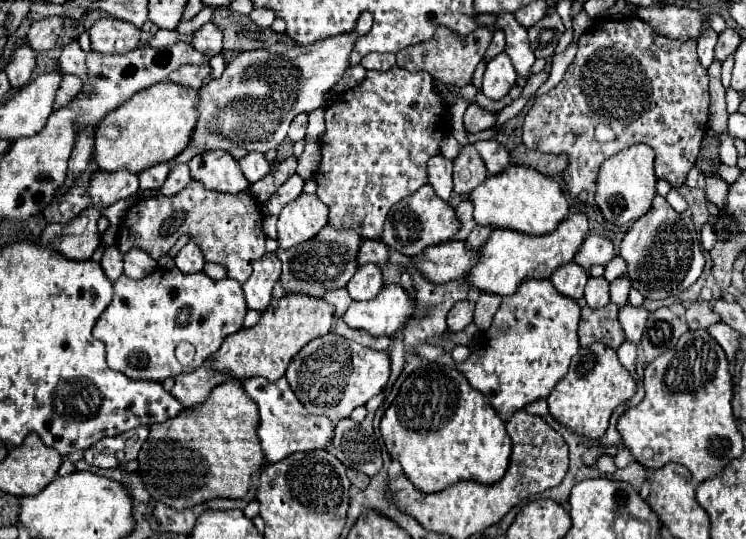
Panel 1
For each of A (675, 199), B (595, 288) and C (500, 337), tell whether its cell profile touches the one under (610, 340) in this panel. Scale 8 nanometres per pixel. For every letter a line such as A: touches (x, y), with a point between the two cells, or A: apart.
A: apart
B: touches (597, 308)
C: touches (577, 329)

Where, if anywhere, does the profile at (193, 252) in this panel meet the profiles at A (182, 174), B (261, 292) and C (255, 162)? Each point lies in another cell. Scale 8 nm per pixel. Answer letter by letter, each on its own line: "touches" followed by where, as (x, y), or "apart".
A: apart
B: apart
C: apart

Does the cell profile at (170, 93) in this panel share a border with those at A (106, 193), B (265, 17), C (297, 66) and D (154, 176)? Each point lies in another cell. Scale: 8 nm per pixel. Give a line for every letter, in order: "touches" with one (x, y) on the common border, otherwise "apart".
A: touches (120, 169)
B: apart
C: touches (198, 116)
D: touches (153, 165)

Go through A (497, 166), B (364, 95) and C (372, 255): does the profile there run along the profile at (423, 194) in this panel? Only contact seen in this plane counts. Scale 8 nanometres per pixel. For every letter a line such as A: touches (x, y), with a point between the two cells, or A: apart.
A: apart
B: touches (396, 203)
C: touches (384, 243)

